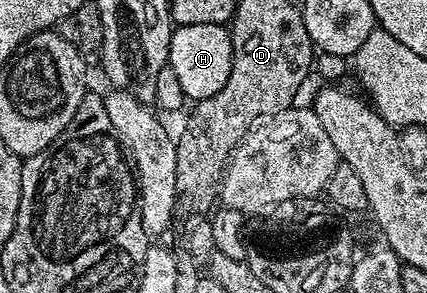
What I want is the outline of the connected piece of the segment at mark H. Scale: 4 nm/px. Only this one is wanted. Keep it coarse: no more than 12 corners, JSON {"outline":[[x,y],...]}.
{"outline":[[227,25],[172,28],[167,65],[184,98],[217,95],[229,79]]}

